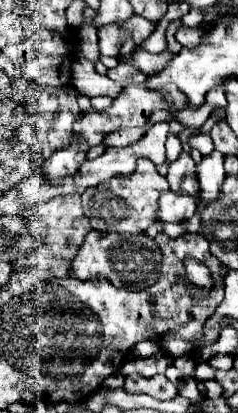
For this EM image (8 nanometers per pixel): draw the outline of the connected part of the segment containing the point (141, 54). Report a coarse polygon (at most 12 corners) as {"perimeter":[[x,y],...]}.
{"perimeter":[[135,48],[131,64],[139,70],[163,70],[173,54],[161,54]]}

